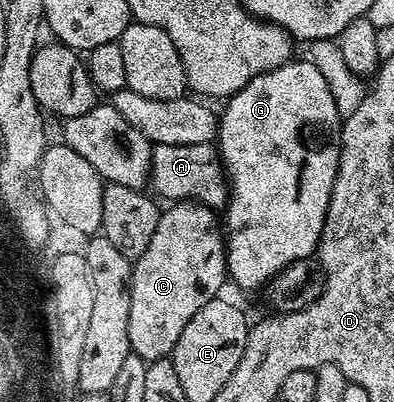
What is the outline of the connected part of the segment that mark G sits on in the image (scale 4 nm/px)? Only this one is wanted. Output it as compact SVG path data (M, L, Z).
M290 61L281 67L271 69L259 77L251 77L243 89L239 89L235 94L230 95L224 104L225 112L222 110L219 115L219 126L217 128L216 146L223 164L224 174L227 176L227 206L223 211L223 231L227 250L225 252L225 265L228 274L245 291L253 291L264 288L269 280L281 272L284 267L291 265L300 259L310 258L316 252L317 242L321 240L323 225L327 217L327 209L331 201L331 191L335 185L335 177L339 169L339 157L341 156L341 125L343 116L332 97L331 88L327 85L327 80L323 73L310 61L296 63Z

